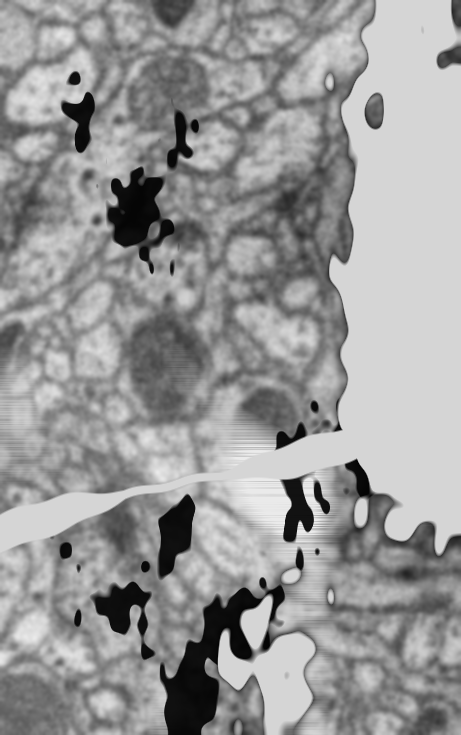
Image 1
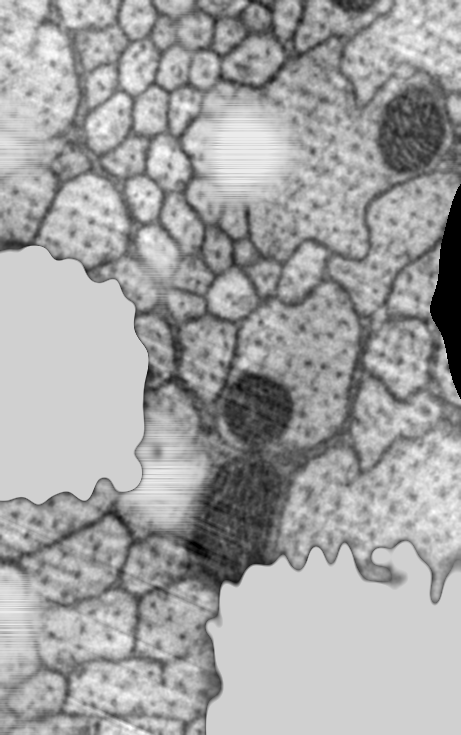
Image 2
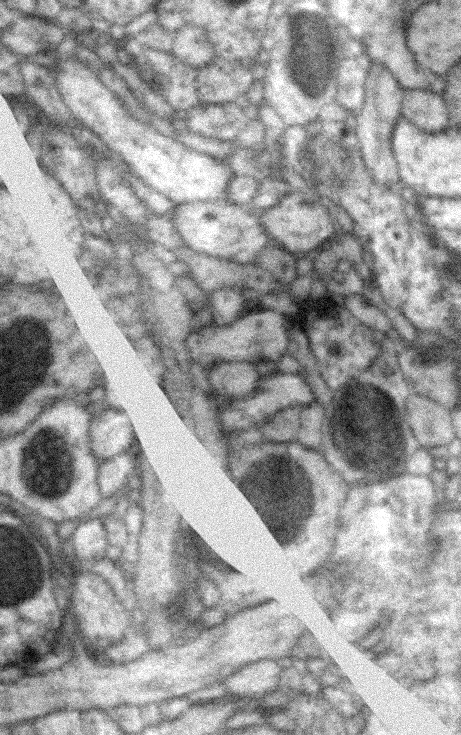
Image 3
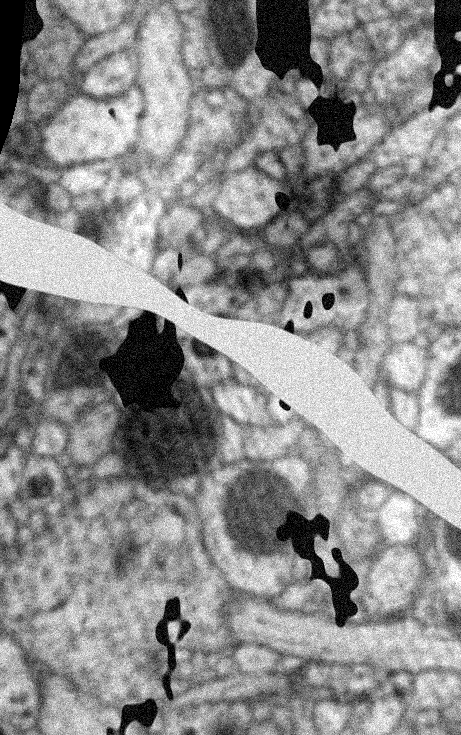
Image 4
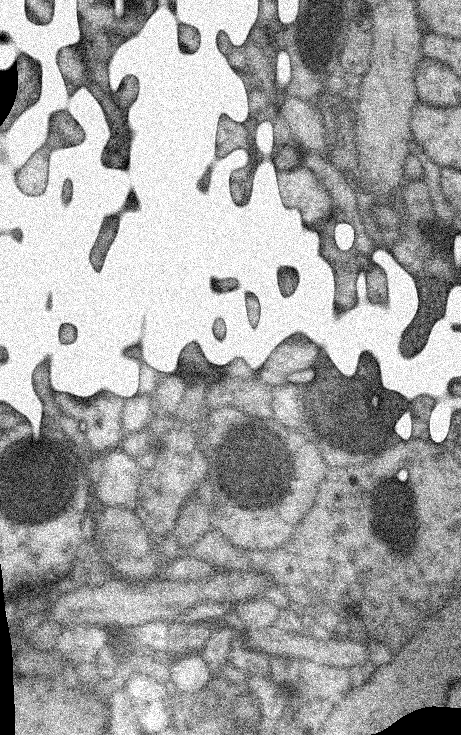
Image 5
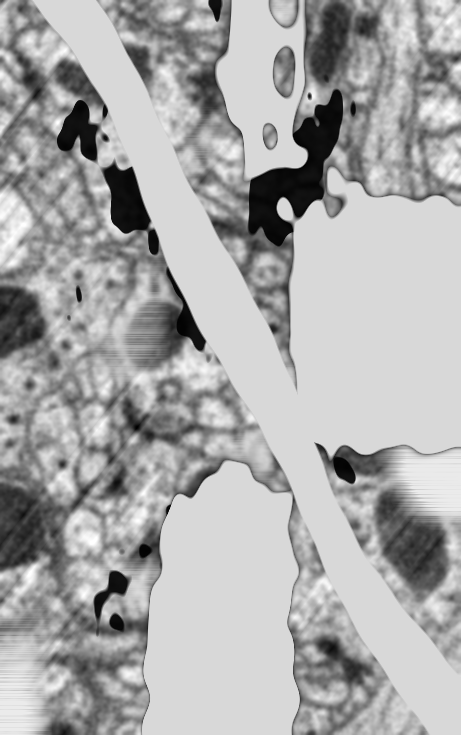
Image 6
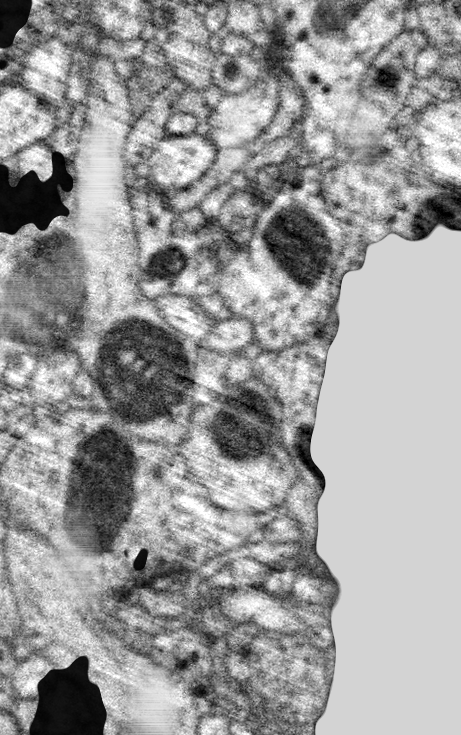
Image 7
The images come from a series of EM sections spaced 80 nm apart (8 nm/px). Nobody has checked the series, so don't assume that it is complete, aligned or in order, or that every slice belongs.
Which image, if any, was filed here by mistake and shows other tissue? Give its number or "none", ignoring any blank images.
2

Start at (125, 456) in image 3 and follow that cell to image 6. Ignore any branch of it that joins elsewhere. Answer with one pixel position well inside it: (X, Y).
(93, 465)

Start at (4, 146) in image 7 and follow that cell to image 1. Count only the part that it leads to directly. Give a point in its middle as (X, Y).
(43, 96)

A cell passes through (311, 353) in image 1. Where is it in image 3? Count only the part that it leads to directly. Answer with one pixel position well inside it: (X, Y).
(280, 391)

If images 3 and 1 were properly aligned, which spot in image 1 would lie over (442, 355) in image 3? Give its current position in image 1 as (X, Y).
(66, 289)

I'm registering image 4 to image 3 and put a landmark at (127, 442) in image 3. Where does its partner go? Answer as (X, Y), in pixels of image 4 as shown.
(390, 371)

